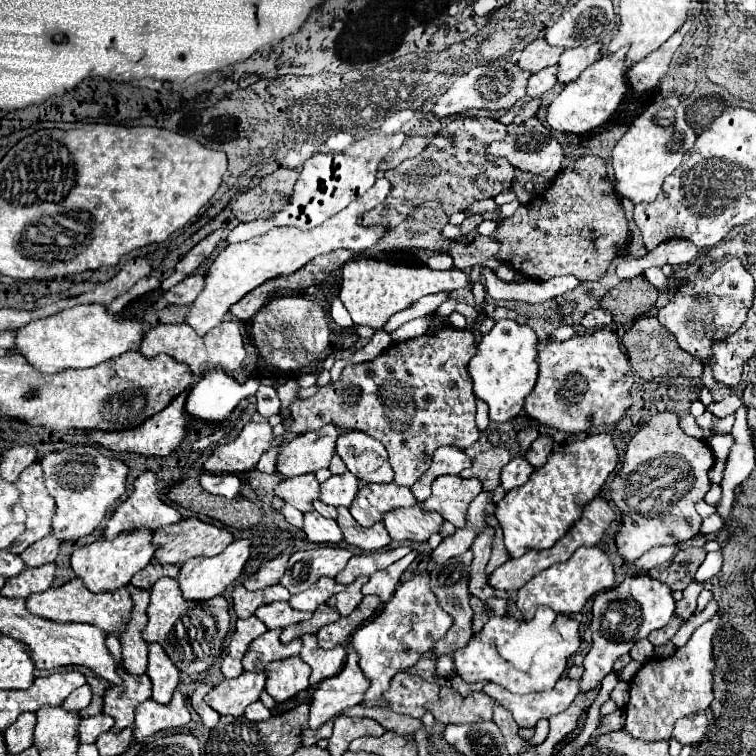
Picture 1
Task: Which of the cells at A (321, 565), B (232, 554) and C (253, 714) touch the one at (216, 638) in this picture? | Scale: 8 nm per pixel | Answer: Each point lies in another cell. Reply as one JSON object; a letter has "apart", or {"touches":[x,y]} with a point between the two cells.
{"A":"apart","B":{"touches":[187,598]},"C":"apart"}

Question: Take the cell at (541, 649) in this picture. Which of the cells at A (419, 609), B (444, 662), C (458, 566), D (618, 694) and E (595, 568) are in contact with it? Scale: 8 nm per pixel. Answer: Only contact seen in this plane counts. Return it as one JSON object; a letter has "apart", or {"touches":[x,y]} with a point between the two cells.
{"A":"apart","B":{"touches":[453,664]},"C":{"touches":[466,644]},"D":"apart","E":{"touches":[546,607]}}

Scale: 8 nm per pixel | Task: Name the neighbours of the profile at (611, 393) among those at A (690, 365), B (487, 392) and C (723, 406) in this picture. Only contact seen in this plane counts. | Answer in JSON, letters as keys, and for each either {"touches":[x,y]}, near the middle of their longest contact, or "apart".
{"A":{"touches":[632,367]},"B":{"touches":[534,383]},"C":"apart"}

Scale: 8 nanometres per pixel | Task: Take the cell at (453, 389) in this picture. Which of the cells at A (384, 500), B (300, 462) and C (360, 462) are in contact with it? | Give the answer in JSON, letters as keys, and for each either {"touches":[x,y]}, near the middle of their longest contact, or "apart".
{"A":{"touches":[401,485]},"B":{"touches":[319,427]},"C":{"touches":[376,440]}}

